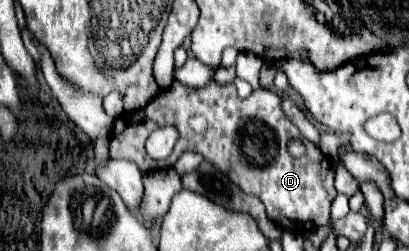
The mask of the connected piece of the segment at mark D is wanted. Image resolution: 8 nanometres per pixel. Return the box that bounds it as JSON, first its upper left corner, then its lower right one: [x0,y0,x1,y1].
[111,80,337,226]

